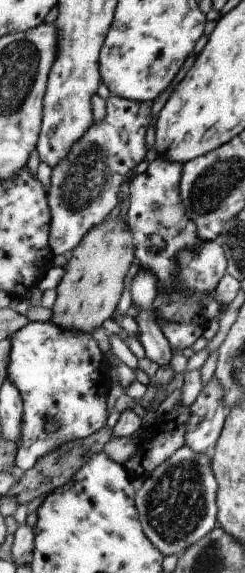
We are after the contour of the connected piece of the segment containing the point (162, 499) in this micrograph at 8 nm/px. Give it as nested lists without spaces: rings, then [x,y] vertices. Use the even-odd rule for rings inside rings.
[[[189,445],[180,448],[140,485],[136,502],[143,530],[165,556],[180,557],[197,541],[203,540],[218,525],[218,479],[213,469],[213,458],[195,453]]]

